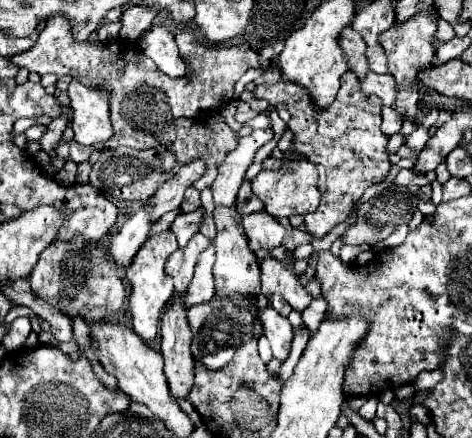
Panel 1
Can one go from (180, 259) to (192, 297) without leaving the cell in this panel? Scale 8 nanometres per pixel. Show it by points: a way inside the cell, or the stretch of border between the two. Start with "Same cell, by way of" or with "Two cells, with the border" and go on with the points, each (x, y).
Two cells, with the border (182, 295), (187, 291), (193, 279), (198, 257), (214, 245)

